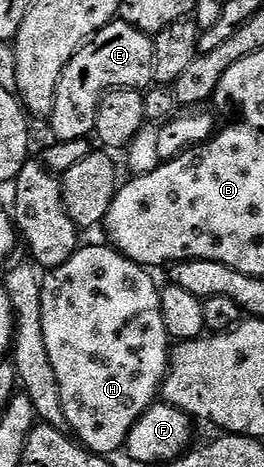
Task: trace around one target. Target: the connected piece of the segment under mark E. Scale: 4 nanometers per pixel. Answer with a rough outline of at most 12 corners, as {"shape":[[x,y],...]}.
{"shape":[[118,18],[61,74],[59,142],[88,139],[99,103],[155,79],[153,39]]}

